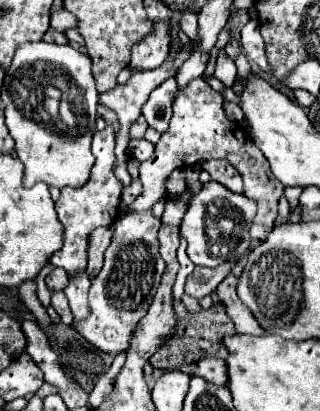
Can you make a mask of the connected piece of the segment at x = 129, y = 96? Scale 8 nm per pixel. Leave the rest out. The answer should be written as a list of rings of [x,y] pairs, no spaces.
[[[181,46],[181,50],[177,52],[177,56],[173,58],[173,62],[169,62],[169,64],[165,64],[165,66],[159,66],[159,68],[153,68],[153,70],[145,70],[145,74],[133,74],[133,76],[127,80],[125,86],[117,86],[117,88],[109,90],[109,94],[99,96],[99,102],[105,104],[107,108],[115,110],[115,112],[117,112],[117,118],[119,118],[119,132],[117,132],[117,136],[115,136],[115,156],[117,156],[115,176],[121,180],[123,186],[129,186],[129,184],[131,184],[131,176],[129,176],[129,172],[127,172],[127,162],[129,162],[129,158],[131,158],[129,152],[127,152],[127,150],[129,150],[129,128],[131,128],[131,124],[141,116],[141,106],[143,106],[145,100],[149,98],[151,90],[157,88],[157,86],[159,86],[161,82],[165,82],[167,78],[175,76],[177,70],[183,66],[183,62],[189,60],[189,56],[191,56],[191,48],[189,48],[189,46]]]

